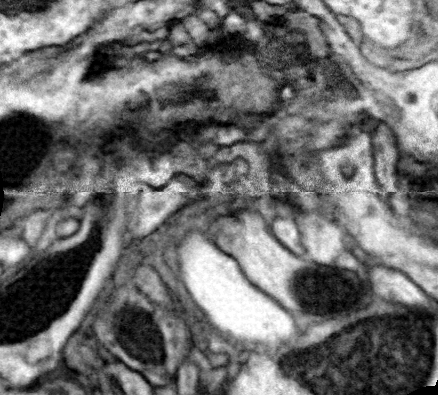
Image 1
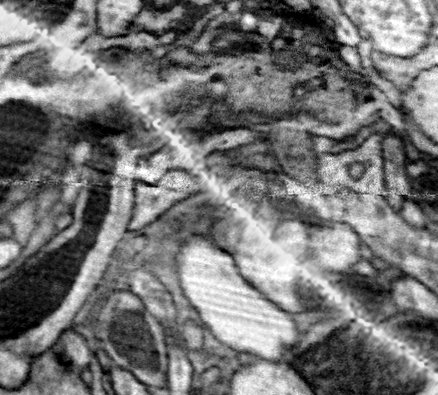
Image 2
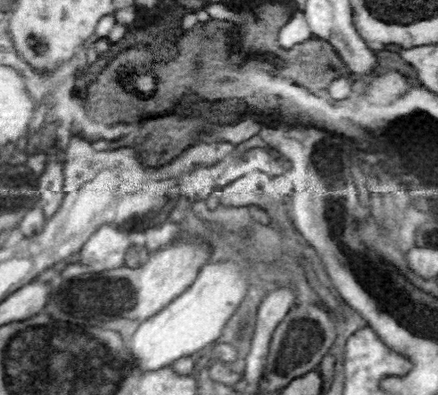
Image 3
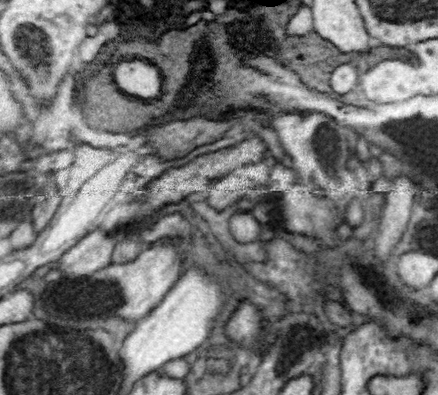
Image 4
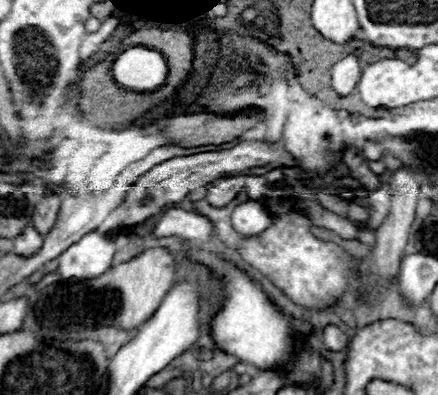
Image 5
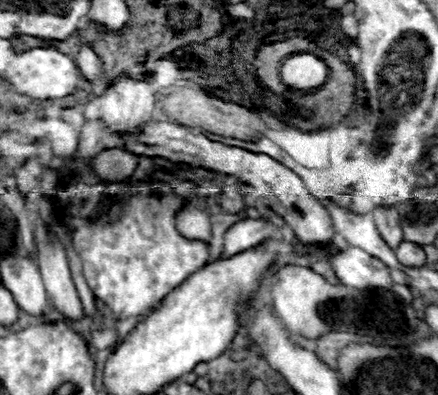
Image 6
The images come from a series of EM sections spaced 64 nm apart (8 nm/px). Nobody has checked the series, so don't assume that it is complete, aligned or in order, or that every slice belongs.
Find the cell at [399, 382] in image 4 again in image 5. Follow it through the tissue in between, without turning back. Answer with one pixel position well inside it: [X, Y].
[386, 394]

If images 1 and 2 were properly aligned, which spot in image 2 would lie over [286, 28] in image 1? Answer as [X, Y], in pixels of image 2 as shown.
[302, 30]

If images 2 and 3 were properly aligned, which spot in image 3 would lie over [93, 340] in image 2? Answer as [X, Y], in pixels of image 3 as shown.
[342, 342]

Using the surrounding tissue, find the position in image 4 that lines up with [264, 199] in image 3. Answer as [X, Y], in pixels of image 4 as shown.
[260, 198]

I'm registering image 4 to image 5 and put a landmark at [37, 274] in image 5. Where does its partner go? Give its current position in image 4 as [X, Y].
[29, 276]

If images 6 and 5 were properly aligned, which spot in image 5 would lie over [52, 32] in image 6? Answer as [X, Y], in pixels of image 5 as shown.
[385, 41]

